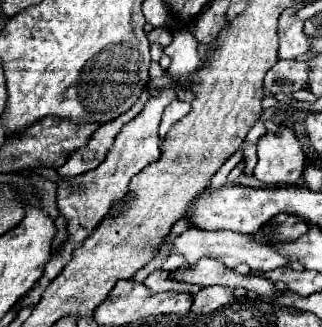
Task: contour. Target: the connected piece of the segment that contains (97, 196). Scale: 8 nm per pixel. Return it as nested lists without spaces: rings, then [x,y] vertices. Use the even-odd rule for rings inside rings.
[[[160,89],[160,95],[158,97],[150,97],[150,101],[142,109],[142,113],[136,119],[132,119],[130,123],[126,123],[122,127],[122,131],[116,135],[114,147],[108,151],[106,159],[96,169],[92,169],[88,173],[82,173],[82,175],[76,175],[76,177],[64,177],[58,183],[58,209],[60,209],[60,215],[68,221],[68,231],[70,231],[68,233],[68,241],[64,243],[62,251],[58,255],[52,255],[52,259],[46,263],[44,275],[32,287],[32,291],[26,293],[26,297],[20,301],[20,307],[24,307],[24,305],[36,305],[38,303],[38,299],[42,297],[44,289],[48,287],[48,283],[56,275],[60,275],[60,271],[72,259],[72,251],[84,243],[84,239],[94,231],[94,227],[110,211],[112,203],[118,201],[118,199],[122,199],[126,195],[130,179],[160,157],[158,125],[160,125],[160,117],[162,117],[164,107],[172,99],[176,99],[176,95],[174,95],[172,89]]]

